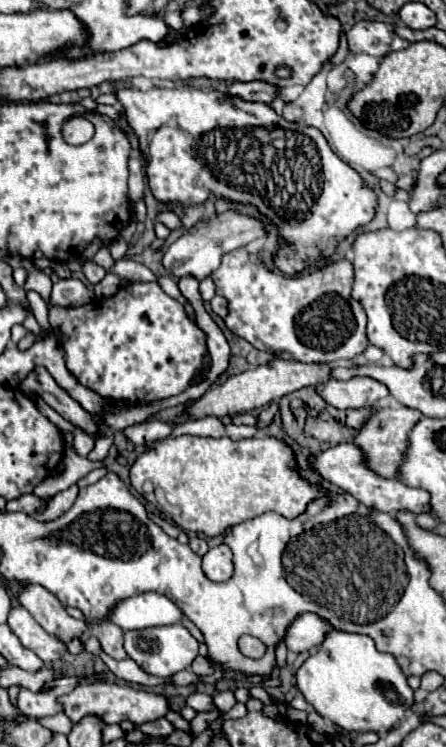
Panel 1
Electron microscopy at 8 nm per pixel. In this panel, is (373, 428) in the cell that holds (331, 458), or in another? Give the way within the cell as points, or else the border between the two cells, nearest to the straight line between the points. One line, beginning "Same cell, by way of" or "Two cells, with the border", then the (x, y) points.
Two cells, with the border (353, 442), (353, 446), (361, 450), (362, 457), (365, 459), (365, 466), (368, 466), (369, 470), (372, 470), (373, 474), (377, 475)

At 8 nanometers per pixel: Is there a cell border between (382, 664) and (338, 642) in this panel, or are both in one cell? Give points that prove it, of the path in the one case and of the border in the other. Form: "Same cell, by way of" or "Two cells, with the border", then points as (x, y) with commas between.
Same cell, by way of (361, 656)

